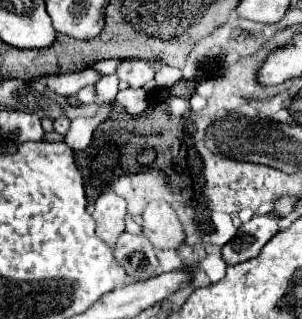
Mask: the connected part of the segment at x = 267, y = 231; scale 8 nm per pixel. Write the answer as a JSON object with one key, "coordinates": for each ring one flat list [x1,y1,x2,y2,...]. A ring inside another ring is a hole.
{"coordinates":[[273,213,255,215,251,221,243,223,237,229,235,237,227,243,227,247,221,249,221,255,229,265,253,259,261,253,265,243,277,231,279,231,279,217,277,215,273,215]]}

